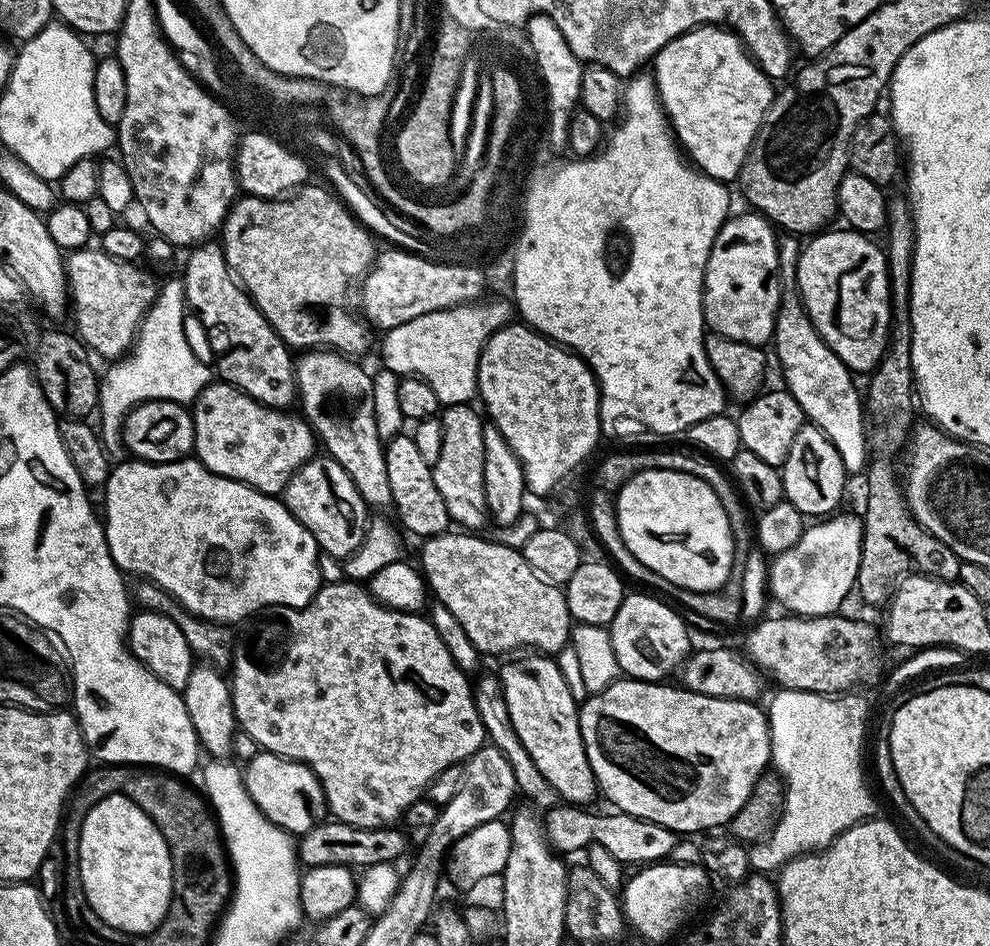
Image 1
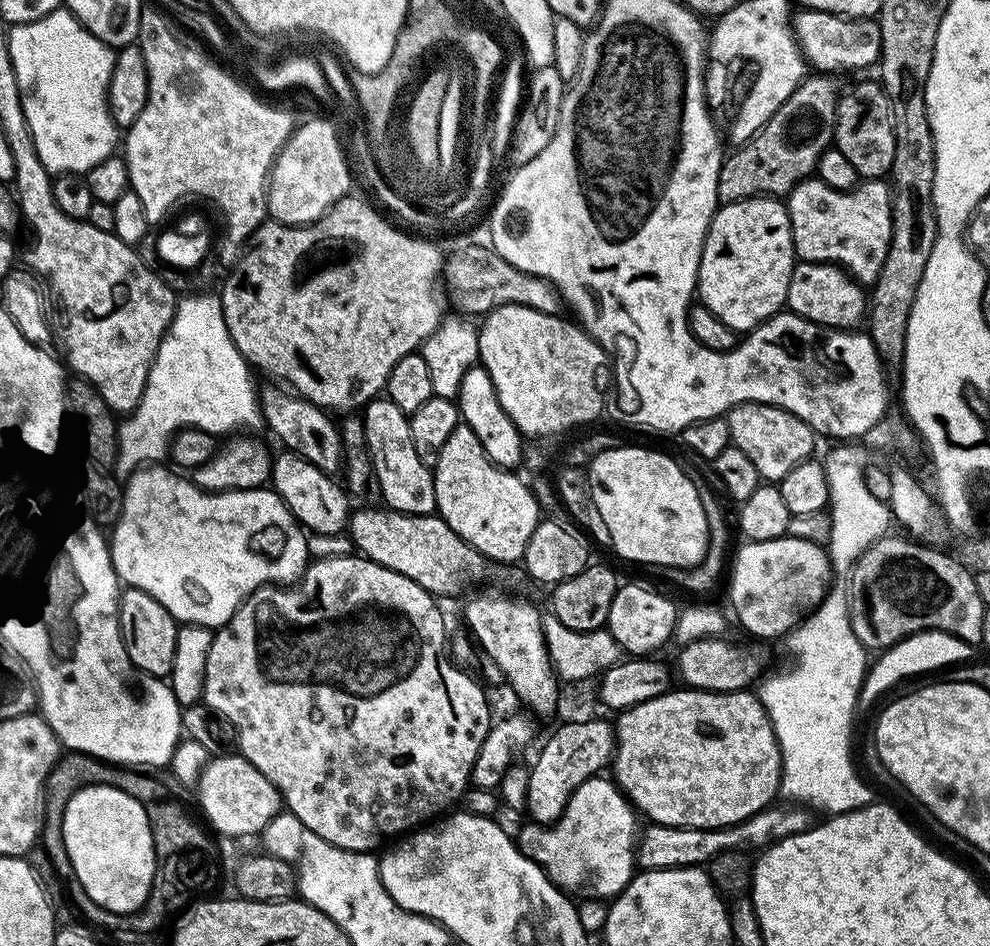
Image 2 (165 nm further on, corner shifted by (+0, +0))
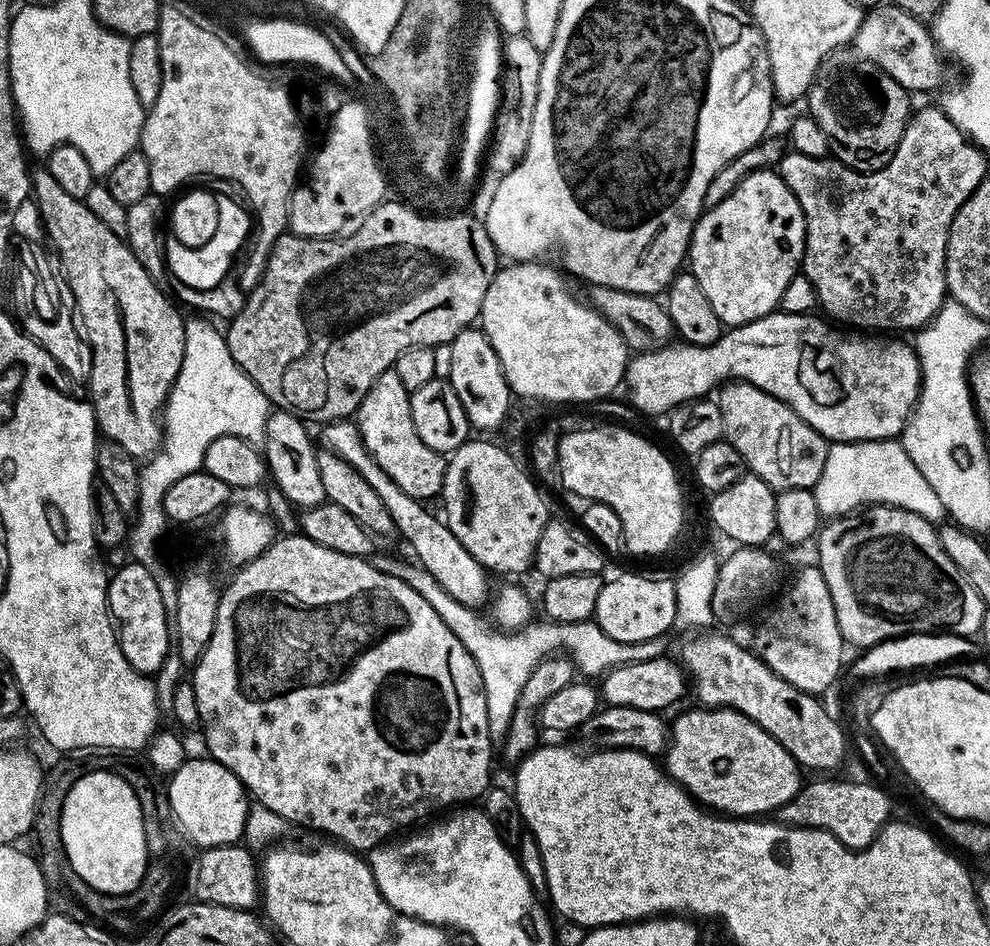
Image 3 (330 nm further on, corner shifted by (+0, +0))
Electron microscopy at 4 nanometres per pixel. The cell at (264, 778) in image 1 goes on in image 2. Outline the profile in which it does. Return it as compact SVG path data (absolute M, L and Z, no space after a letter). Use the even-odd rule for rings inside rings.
M214 756L200 772L200 808L204 816L224 836L252 836L263 833L270 821L282 811L278 790L245 756Z

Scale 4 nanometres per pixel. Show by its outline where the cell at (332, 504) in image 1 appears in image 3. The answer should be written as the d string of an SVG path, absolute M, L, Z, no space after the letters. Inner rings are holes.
M276 410L271 413L266 422L264 431L264 442L262 445L262 455L268 465L270 480L276 483L276 488L292 504L297 504L297 509L313 508L325 503L324 491L322 490L322 477L318 474L317 449L312 448L312 440L308 437L309 425L301 417L293 412Z

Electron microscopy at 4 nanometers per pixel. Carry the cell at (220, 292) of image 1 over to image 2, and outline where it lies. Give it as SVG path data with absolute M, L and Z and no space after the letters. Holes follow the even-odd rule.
M272 386L259 393L260 415L263 423L284 443L287 451L295 452L297 456L306 458L318 470L329 474L345 467L344 439L340 437L340 429L337 421L325 409L312 404L309 400L303 400L291 390L285 390L280 386Z

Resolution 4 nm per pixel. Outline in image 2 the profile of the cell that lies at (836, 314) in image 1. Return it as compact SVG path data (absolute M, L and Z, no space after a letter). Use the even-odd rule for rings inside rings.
M797 263L790 274L787 307L796 315L824 328L852 330L866 316L866 292L851 276L835 264Z

